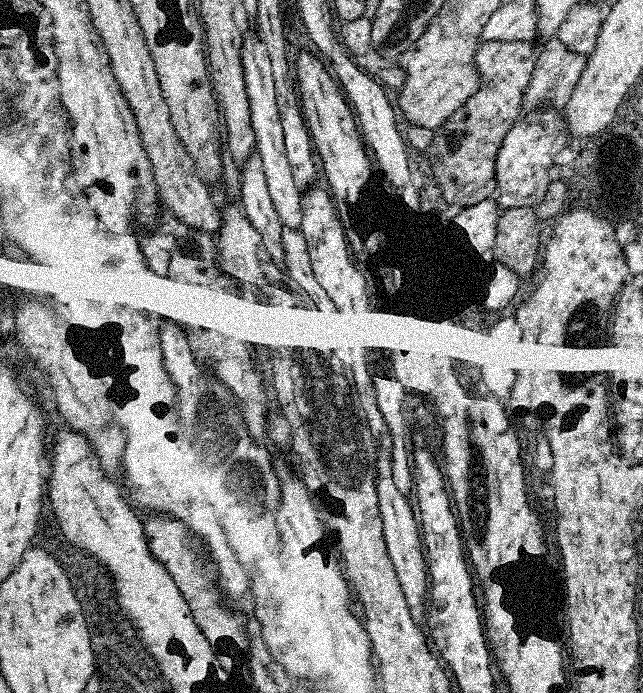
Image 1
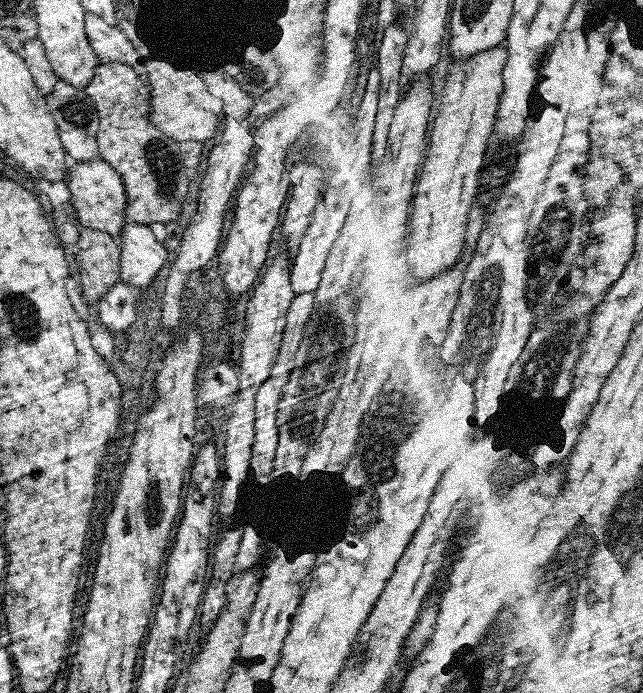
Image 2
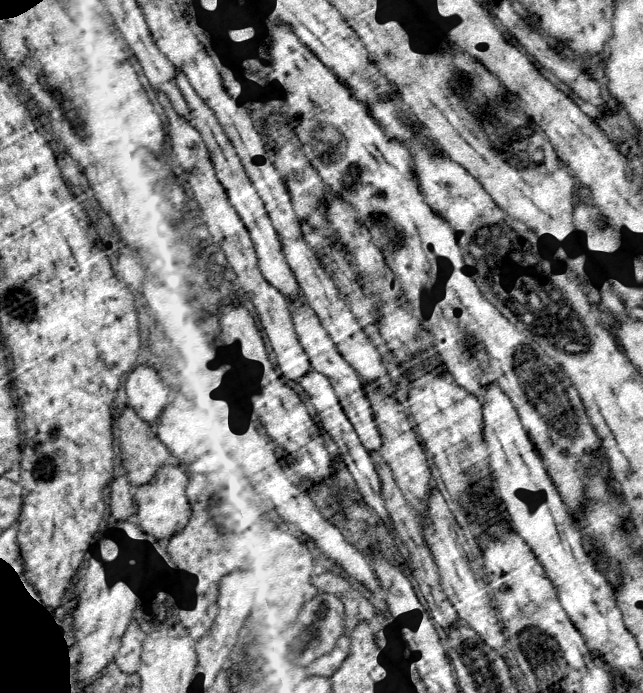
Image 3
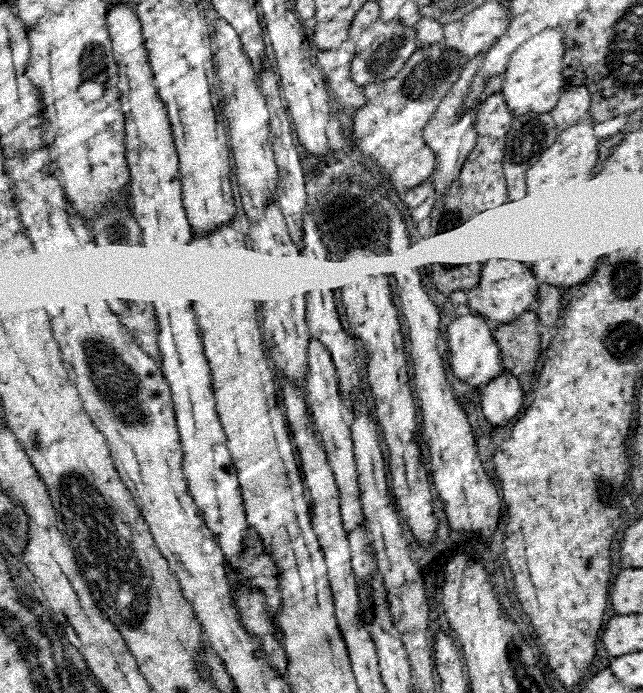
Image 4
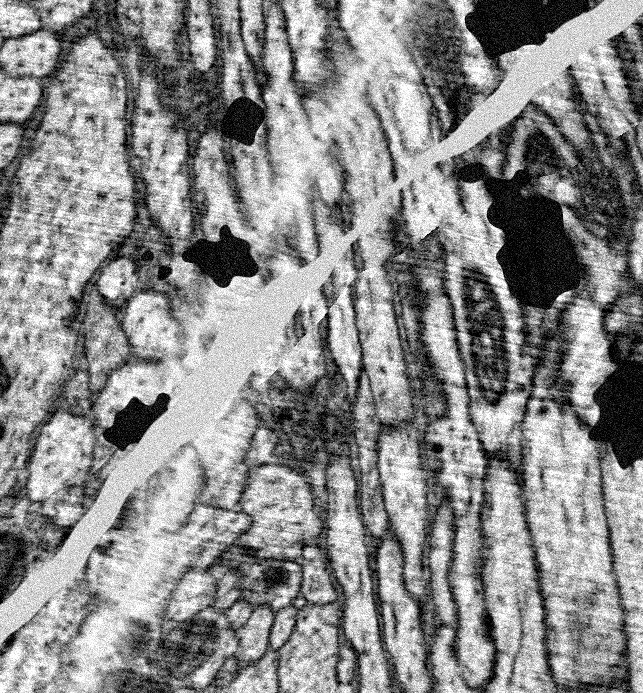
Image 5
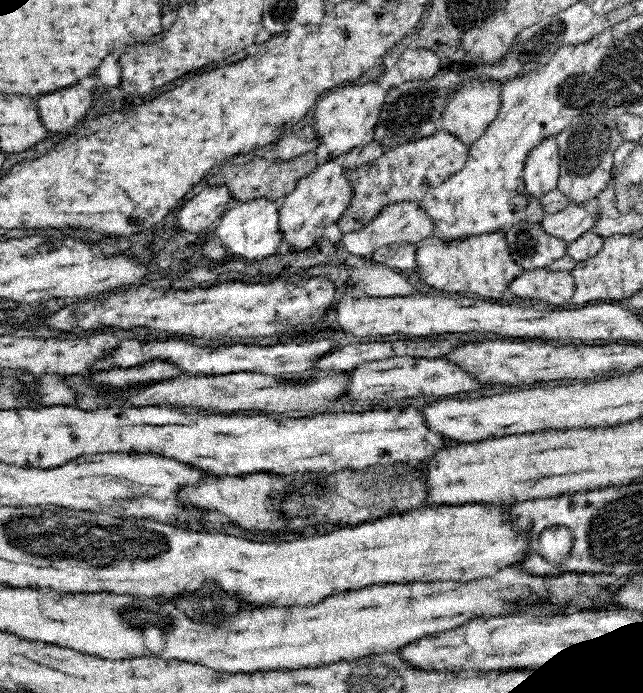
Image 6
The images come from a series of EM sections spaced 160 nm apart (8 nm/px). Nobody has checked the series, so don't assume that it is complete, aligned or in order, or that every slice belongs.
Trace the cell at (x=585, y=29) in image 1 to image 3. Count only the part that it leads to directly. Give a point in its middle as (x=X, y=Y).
(x=127, y=658)

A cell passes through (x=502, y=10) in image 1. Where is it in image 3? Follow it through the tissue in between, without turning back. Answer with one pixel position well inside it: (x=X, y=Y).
(x=237, y=587)

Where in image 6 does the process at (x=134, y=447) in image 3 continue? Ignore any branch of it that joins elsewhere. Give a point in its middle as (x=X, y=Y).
(x=258, y=179)

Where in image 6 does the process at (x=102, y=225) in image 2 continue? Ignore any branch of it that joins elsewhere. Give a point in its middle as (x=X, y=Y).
(x=320, y=198)

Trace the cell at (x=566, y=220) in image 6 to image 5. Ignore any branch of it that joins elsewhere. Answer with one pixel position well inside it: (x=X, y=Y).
(x=254, y=637)

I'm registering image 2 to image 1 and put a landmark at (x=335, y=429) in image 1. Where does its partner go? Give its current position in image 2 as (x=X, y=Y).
(x=302, y=385)

